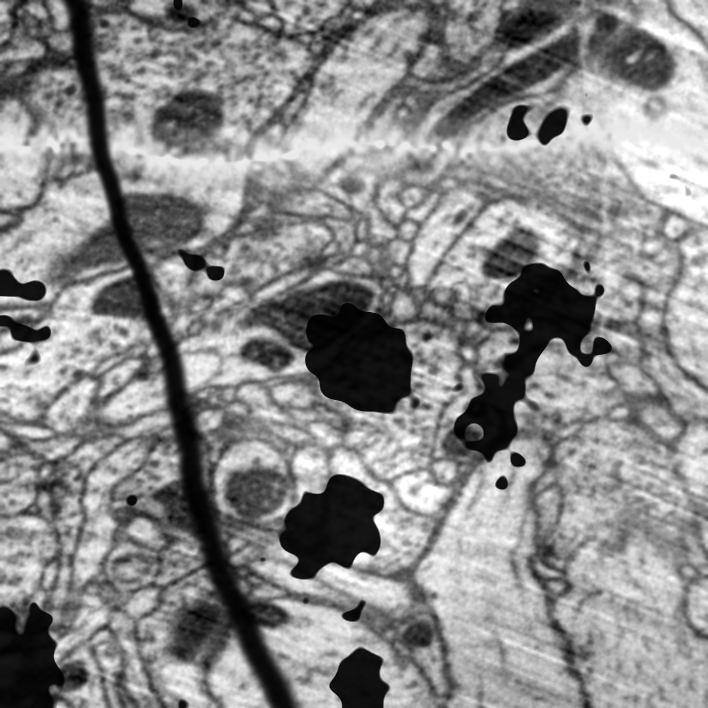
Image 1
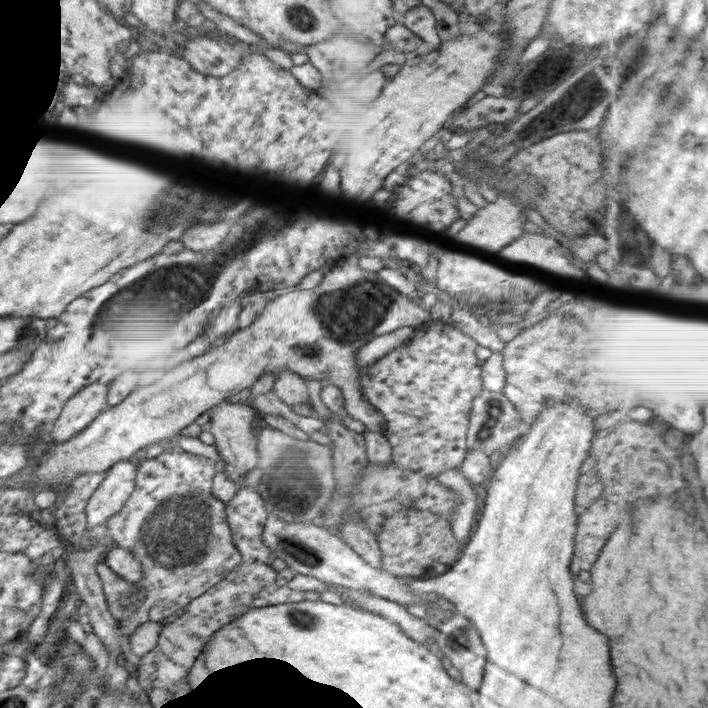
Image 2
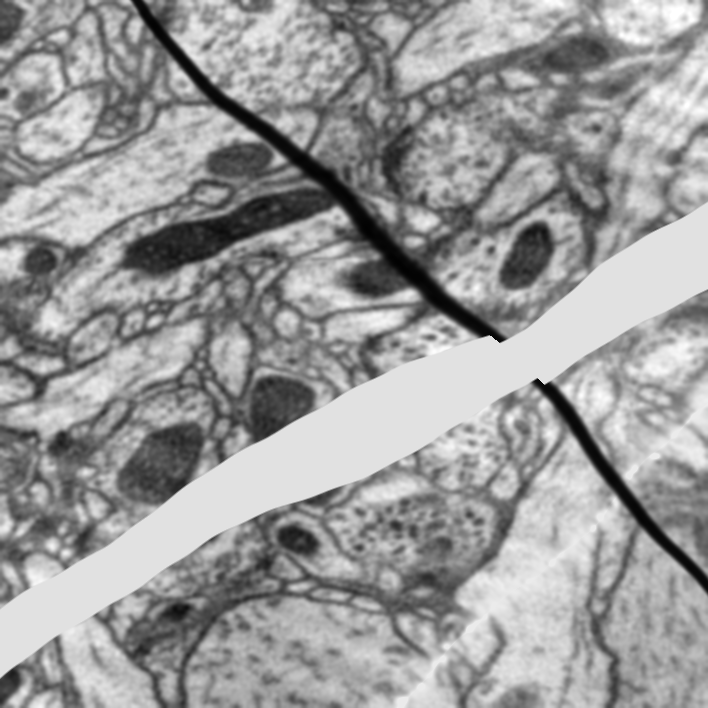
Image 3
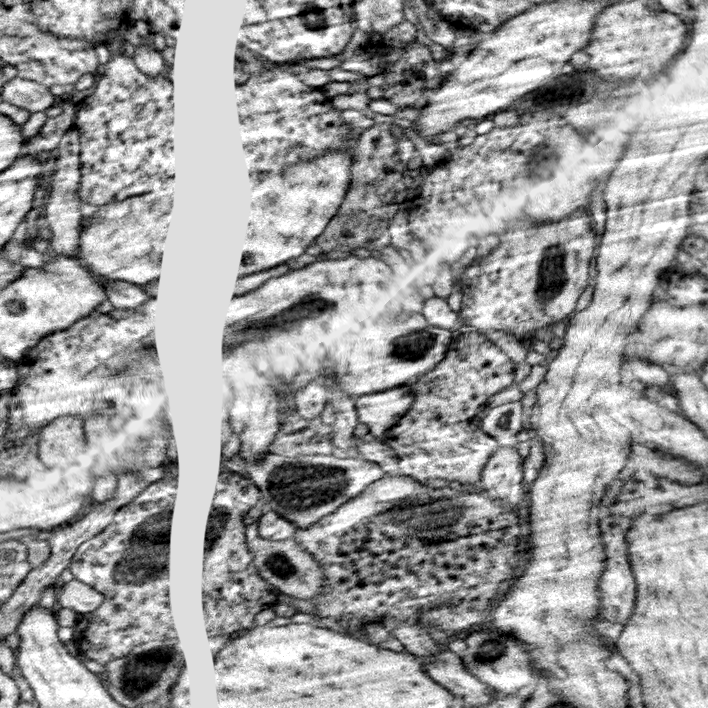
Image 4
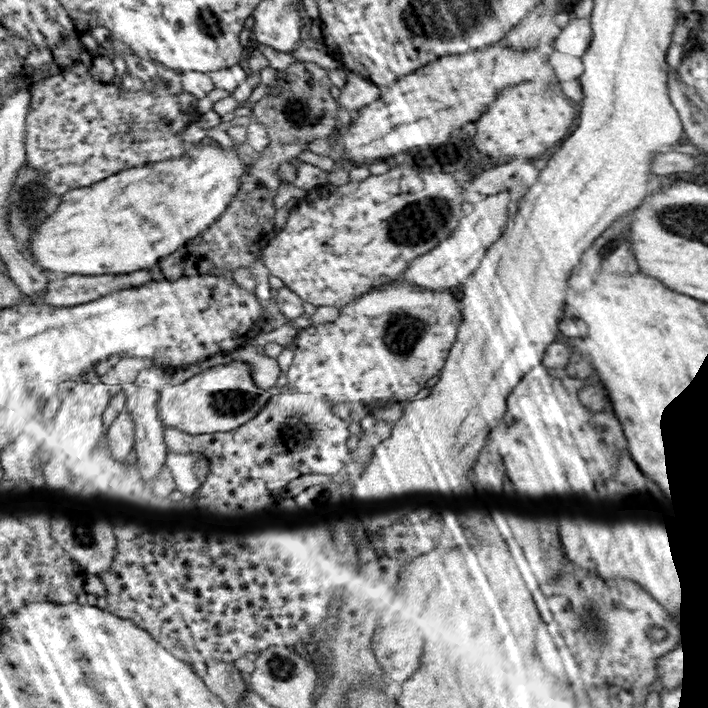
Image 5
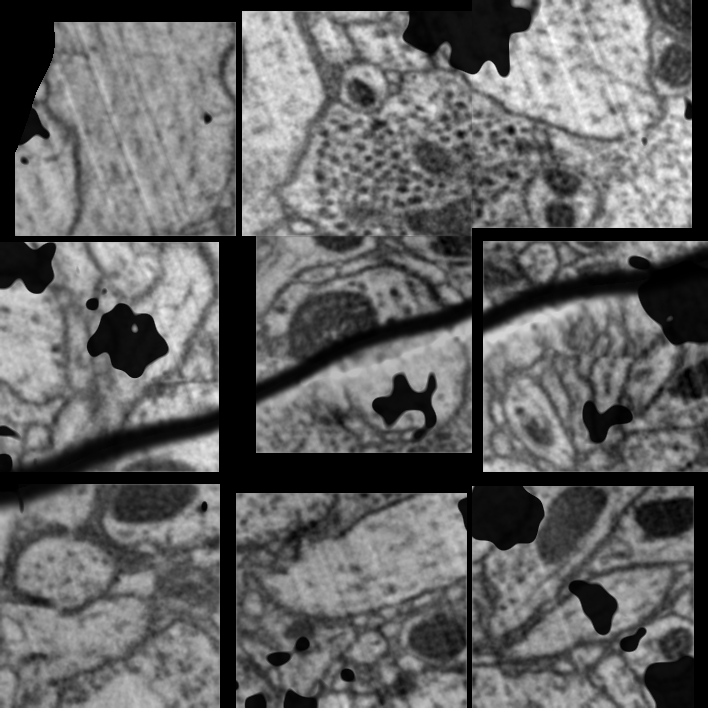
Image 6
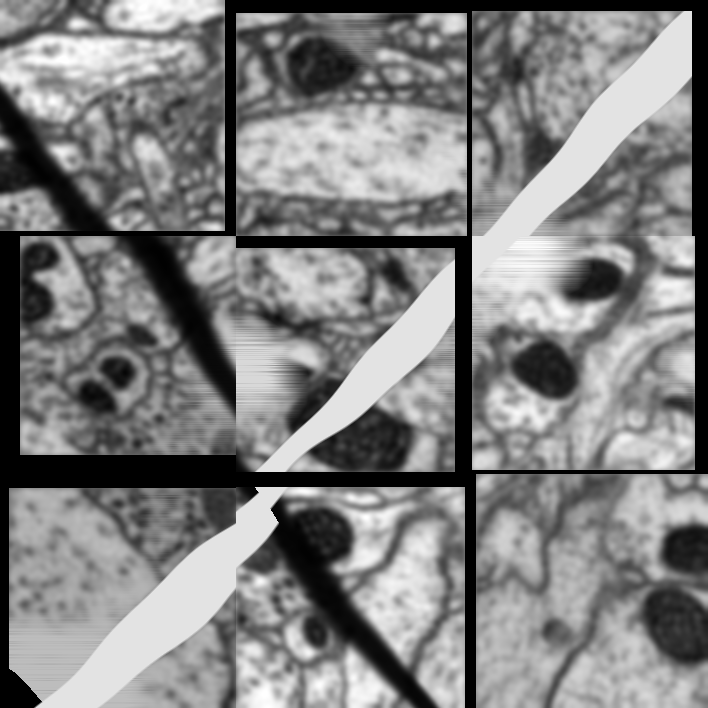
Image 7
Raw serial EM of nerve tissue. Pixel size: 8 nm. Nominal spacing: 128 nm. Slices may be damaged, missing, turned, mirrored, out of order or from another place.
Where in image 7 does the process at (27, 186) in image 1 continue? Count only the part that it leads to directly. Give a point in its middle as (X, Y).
(164, 4)

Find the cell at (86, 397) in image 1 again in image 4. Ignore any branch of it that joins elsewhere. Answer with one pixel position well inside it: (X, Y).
(62, 440)

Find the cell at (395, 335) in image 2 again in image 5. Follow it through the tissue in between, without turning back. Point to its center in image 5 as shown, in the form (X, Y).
(189, 472)

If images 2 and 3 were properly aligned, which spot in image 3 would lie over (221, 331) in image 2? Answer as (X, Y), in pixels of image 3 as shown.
(225, 283)

